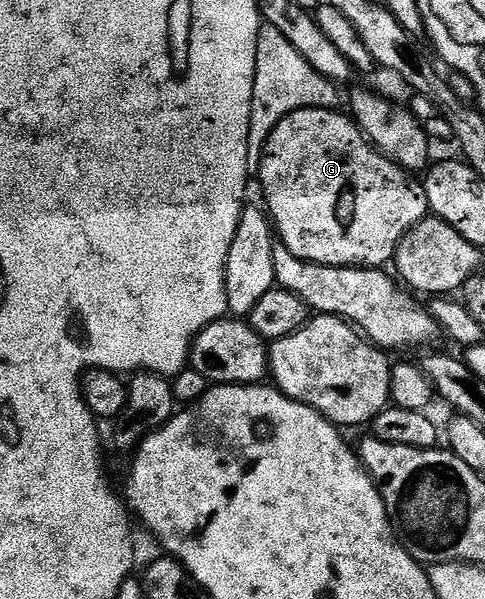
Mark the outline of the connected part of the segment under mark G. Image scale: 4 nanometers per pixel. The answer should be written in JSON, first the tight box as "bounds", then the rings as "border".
{"bounds":[260,108,429,268],"border":[[[303,108],[300,111],[292,112],[286,116],[280,124],[270,133],[269,139],[265,142],[263,155],[260,161],[260,187],[264,190],[264,203],[268,206],[271,226],[275,234],[280,234],[280,239],[284,242],[284,247],[289,251],[291,258],[305,263],[320,264],[332,267],[365,267],[383,268],[383,263],[391,264],[394,256],[401,246],[406,233],[411,232],[417,222],[429,214],[428,198],[419,190],[416,191],[408,184],[409,176],[403,167],[393,163],[387,155],[380,154],[371,143],[368,142],[363,131],[356,126],[355,122],[347,114],[339,115],[340,111],[324,110],[322,108]]]}

